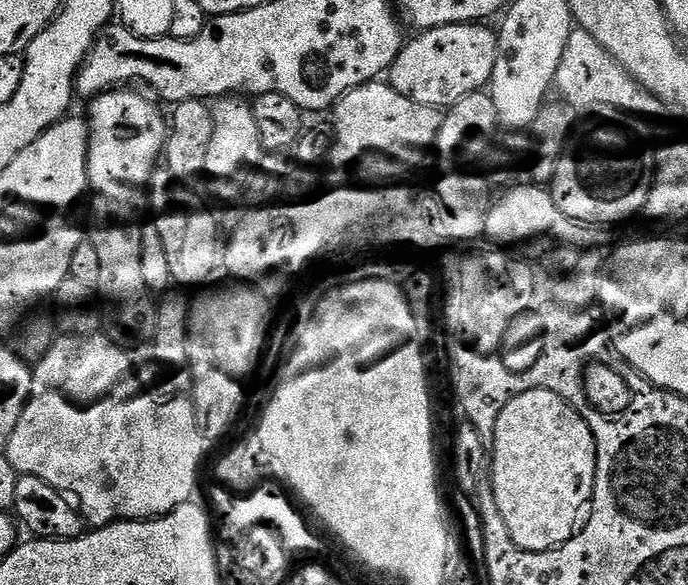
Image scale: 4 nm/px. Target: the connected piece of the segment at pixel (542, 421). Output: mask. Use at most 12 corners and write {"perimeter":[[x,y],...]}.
{"perimeter":[[526,390],[490,438],[514,543],[560,546],[590,512],[593,417]]}

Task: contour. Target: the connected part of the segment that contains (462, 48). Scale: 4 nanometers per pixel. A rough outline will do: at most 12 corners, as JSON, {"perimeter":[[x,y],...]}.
{"perimeter":[[484,22],[409,39],[386,73],[447,110],[487,89],[498,36]]}

